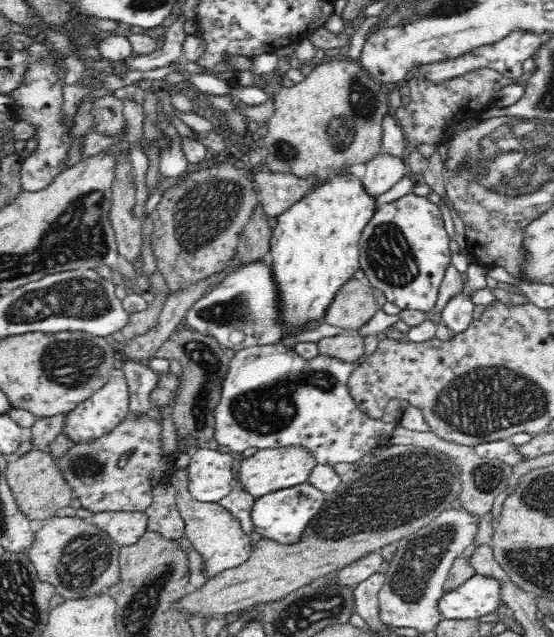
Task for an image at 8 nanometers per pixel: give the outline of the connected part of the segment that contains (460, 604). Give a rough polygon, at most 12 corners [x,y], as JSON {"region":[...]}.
{"region":[[476,574],[441,597],[445,619],[495,613],[501,583]]}

